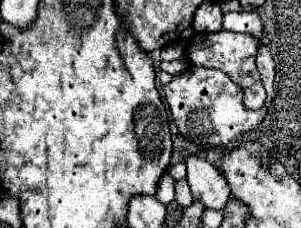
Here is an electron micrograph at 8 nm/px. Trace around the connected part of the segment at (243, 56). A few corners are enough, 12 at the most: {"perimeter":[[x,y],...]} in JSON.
{"perimeter":[[236,32],[196,34],[188,60],[226,72],[244,106],[266,100],[256,70],[258,42]]}

